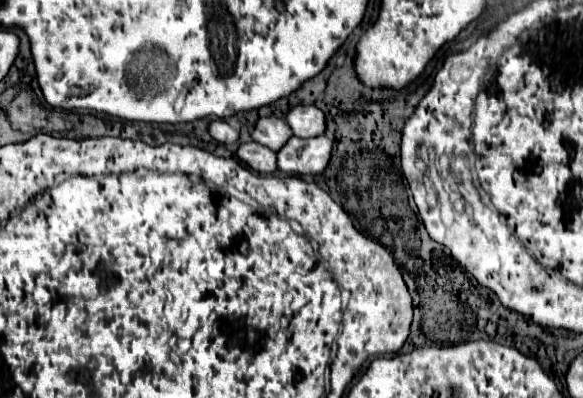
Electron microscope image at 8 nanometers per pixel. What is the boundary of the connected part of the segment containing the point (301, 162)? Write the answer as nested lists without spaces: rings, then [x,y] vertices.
[[[328,136],[296,138],[278,152],[278,168],[286,174],[322,174],[332,158],[332,140]]]

